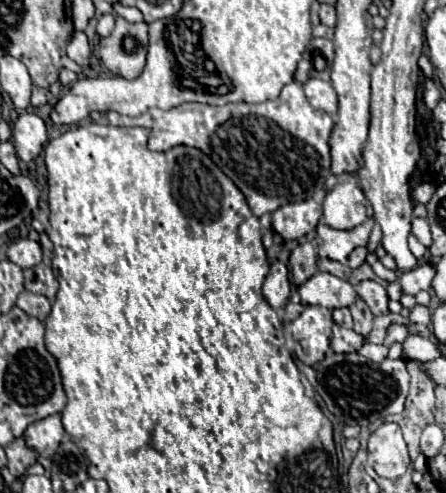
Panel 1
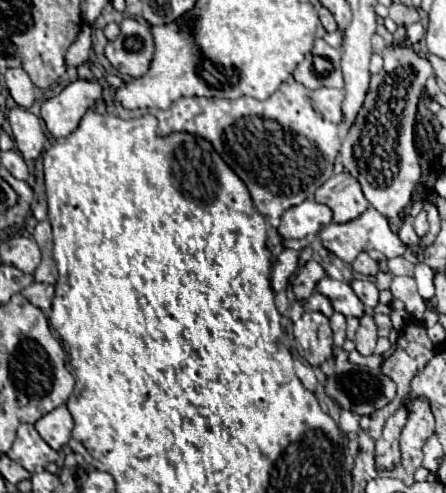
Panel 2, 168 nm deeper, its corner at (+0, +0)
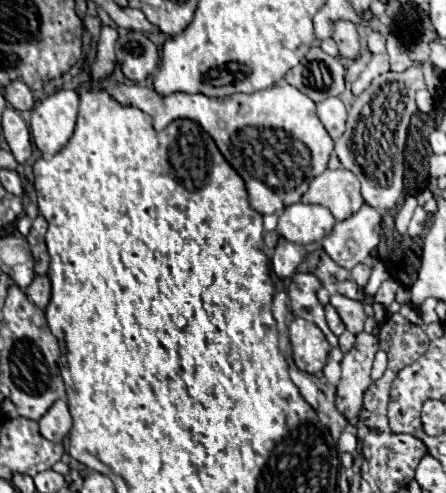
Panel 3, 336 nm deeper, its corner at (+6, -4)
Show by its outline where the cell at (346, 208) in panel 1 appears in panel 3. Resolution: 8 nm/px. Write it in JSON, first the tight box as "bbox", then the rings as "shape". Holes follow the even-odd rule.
{"bbox":[302,169,364,221],"shape":[[[326,169],[322,175],[318,175],[310,183],[310,189],[302,195],[302,201],[328,207],[336,221],[348,219],[364,205],[360,195],[360,181],[356,175],[344,169]]]}

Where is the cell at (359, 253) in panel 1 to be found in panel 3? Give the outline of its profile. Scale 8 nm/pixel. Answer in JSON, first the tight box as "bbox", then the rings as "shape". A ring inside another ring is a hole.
{"bbox":[350,265,370,285],"shape":[[[356,265],[352,271],[350,271],[350,275],[352,275],[352,279],[358,283],[358,285],[366,285],[368,283],[368,279],[370,279],[370,267],[366,267],[366,265]]]}

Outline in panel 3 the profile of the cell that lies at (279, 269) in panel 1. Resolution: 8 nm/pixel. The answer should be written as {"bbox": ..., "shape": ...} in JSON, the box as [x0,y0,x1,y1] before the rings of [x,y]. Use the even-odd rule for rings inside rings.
{"bbox":[272,239,306,279],"shape":[[[280,239],[276,249],[274,249],[274,255],[272,255],[272,269],[274,269],[274,273],[280,279],[292,277],[296,267],[302,263],[304,255],[306,253],[304,253],[302,245],[296,245],[296,243],[290,243],[286,239]]]}

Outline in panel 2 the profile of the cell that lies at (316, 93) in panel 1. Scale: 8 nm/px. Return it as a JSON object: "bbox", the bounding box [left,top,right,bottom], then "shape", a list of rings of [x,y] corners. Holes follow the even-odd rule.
{"bbox":[312,89,344,123],"shape":[[[316,89],[312,91],[312,103],[314,109],[322,113],[324,119],[330,119],[332,123],[342,123],[342,101],[344,91],[342,89]]]}

